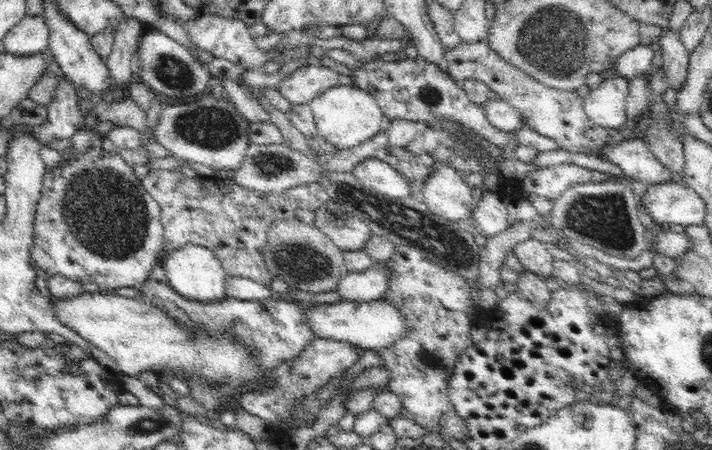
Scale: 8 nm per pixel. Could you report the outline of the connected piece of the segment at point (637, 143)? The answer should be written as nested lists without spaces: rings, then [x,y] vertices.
[[[624,139],[602,152],[604,160],[617,164],[625,176],[646,185],[672,181],[672,173],[650,152],[643,139]]]

